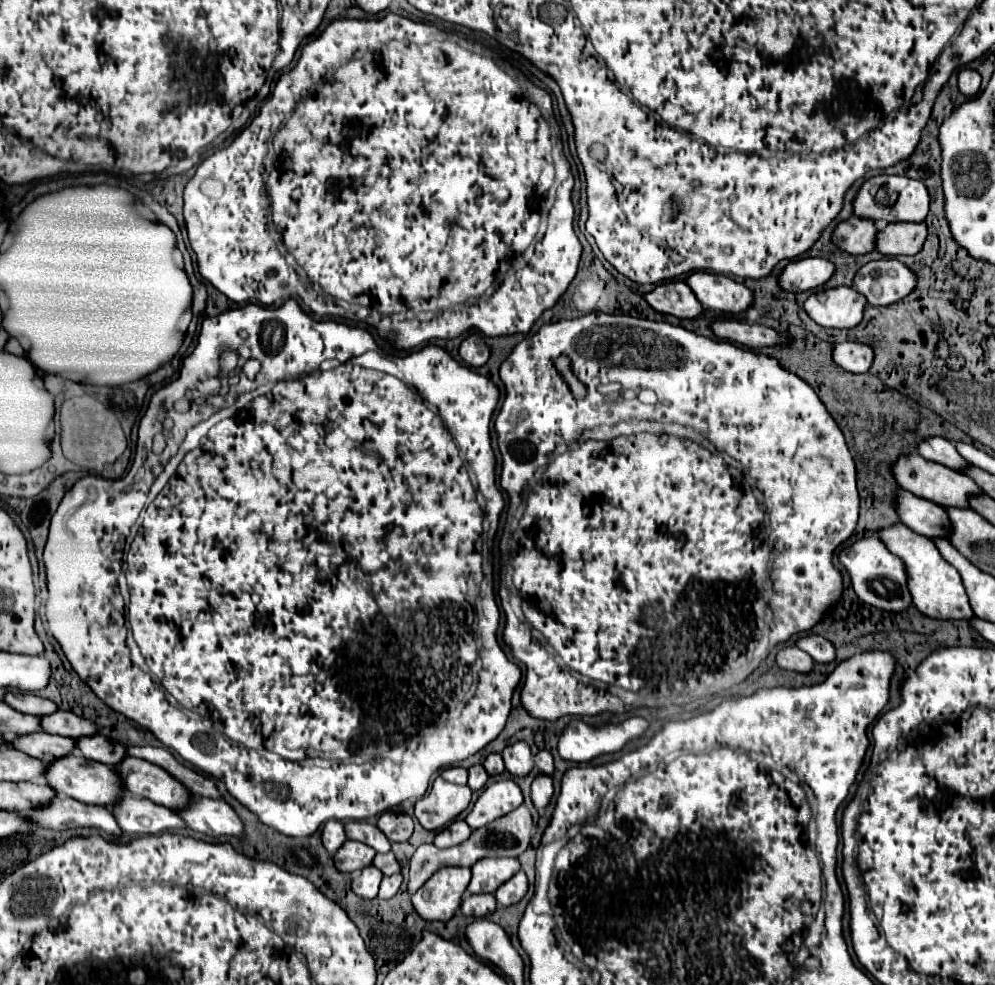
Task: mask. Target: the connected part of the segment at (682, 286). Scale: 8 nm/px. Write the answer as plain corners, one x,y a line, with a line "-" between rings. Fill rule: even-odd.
687,282
661,284
653,292
645,294
645,300
657,312
671,314
677,318
699,318
705,312
705,308
701,306
701,302
697,302

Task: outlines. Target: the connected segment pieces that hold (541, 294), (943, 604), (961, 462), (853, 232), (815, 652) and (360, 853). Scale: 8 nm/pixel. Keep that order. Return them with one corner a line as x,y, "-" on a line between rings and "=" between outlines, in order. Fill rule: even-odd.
392,13
381,20
337,18
325,28
325,32
319,38
311,40
303,48
295,68
280,75
273,94
270,95
269,100
262,104
261,110
253,118
253,122
245,130
241,130
229,146
207,156
199,164
197,174
185,186
185,192
183,192
185,226
187,226
191,248
197,254
199,274
205,280
209,280
219,292
223,292
233,302
247,302
247,300
257,302
259,300
265,306
273,306
279,300
301,298
305,302
305,306
317,316
339,316
339,318
347,318
347,320
359,320
359,322
365,322
365,324
377,328
379,336
393,342
397,350
407,350
409,346
419,346
419,344
423,344
427,340
435,340
435,338
451,340
451,338
457,338
469,330
481,332
481,334
491,336
491,338
493,336
527,334
531,330
531,326
535,324
535,320
545,310
555,306
555,302
565,294
571,280
575,278
577,264
579,264
581,250
583,250
581,242
573,230
573,216
575,216
573,202
571,202
571,192
573,192
574,186
573,176
570,176
557,188
557,198
555,206
551,210
551,216
549,216
549,226
547,226
545,238
537,244
533,258
529,260
527,266
515,268
515,264
519,264
523,260
525,250
529,248
529,244
533,242
533,238
537,234
539,212
535,208
543,200
543,196
547,194
547,190
551,188
551,184
555,180
555,162
551,156
551,148
553,148
551,140
555,138
557,128
550,128
551,131
554,131
554,134
551,134
549,124
553,125
557,122
552,120
551,95
548,91
533,86
526,94
529,102
523,96
523,88
491,56
469,52
449,38
445,38
445,40
433,38
431,40
435,31
435,26
430,23
412,21
-
343,22
351,22
351,48
341,46
343,44
-
313,82
317,82
315,94
305,96
305,92
311,90
-
269,142
273,142
275,152
279,152
279,164
277,164
277,172
271,172
269,178
265,180
265,186
267,186
267,192
265,192
261,176
263,176
263,158
269,152
-
213,182
217,182
221,190
211,192
-
269,212
271,212
271,226
275,226
275,232
281,234
279,240
289,248
289,254
295,258
295,264
301,270
305,270
305,274
311,282
309,286
313,290
301,280
297,270
285,262
285,256
279,252
279,244
271,238
271,234
267,230
=
895,524
889,526
885,530
879,532
879,538
885,542
885,546
899,556
905,566
907,566
907,574
909,574
909,590
913,596
913,604
927,616
931,618
945,618
945,620
971,620
973,618
973,610
969,606
965,588
963,588
963,580
959,576
959,572
945,562
945,558
939,554
937,546
933,540
909,530
905,524
=
927,438
925,442
919,444
919,454
927,460
933,460
933,462
939,462
943,466
949,466
953,470
961,470
961,472
967,472
973,464
969,460
965,460
957,448
943,440
943,438
=
851,216
849,220
841,222
833,232
833,242
841,250
849,254
867,254
875,250
877,240
877,226
869,218
=
807,636
807,638
801,638
801,640
797,640
797,646
801,650
805,650
815,662
821,662
821,664
829,664
837,656
835,646
829,640
825,640
823,636
=
347,840
341,850
333,856
337,870
341,872
353,872
369,866
375,858
375,850
371,846
365,846
355,840

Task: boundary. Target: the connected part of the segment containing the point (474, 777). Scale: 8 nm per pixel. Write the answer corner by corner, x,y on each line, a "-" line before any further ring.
475,764
475,766
469,768
469,782
467,782
467,786
471,790
481,790
487,784
487,780
489,780
489,776
487,776
483,764

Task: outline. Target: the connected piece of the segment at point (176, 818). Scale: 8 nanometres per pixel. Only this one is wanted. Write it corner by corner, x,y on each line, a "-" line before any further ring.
125,794
121,802
117,802
117,808
113,808
119,826
135,836
135,834
159,834
167,830
179,830
187,828
185,822
181,822
181,816
165,806
153,804
151,800
137,798
133,794

